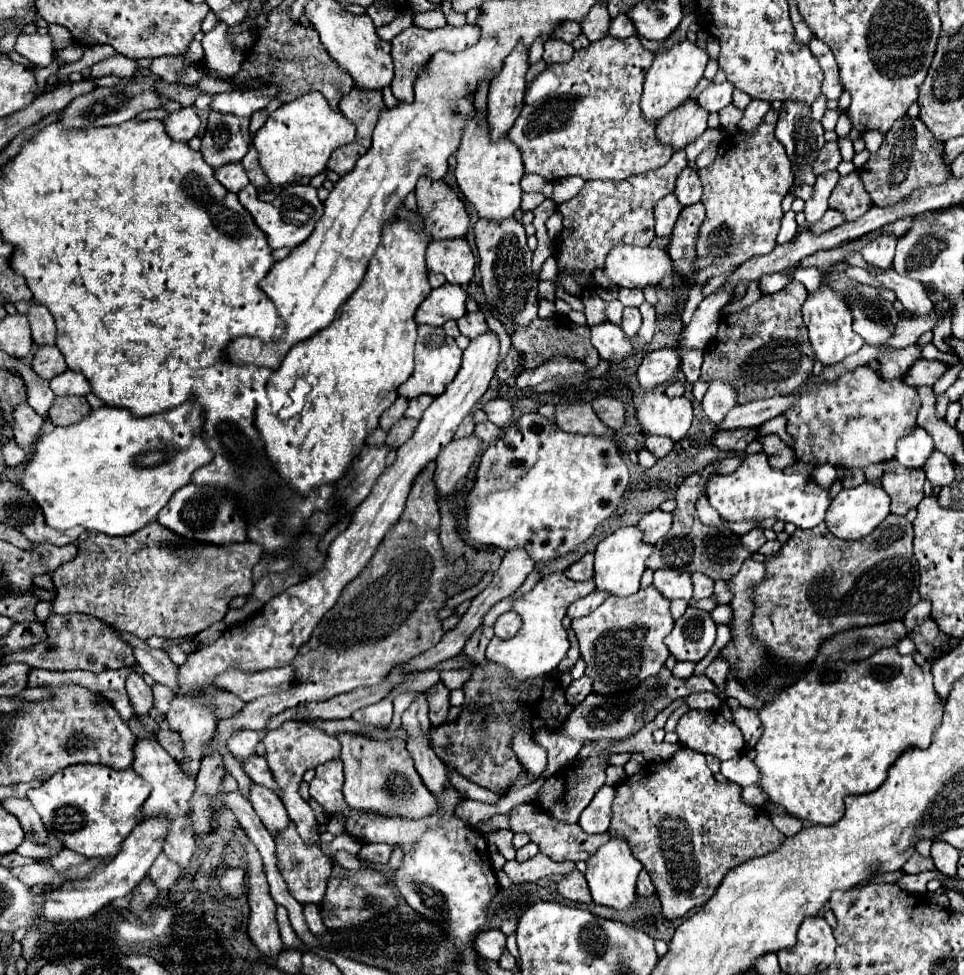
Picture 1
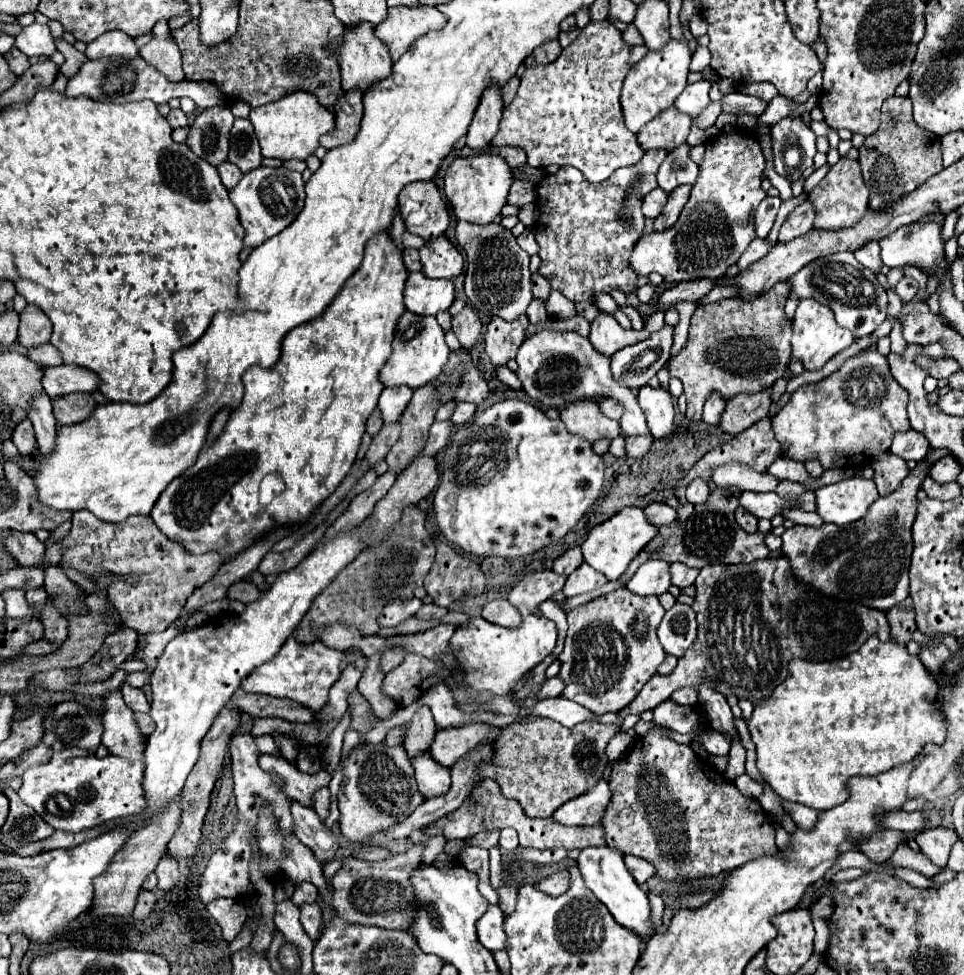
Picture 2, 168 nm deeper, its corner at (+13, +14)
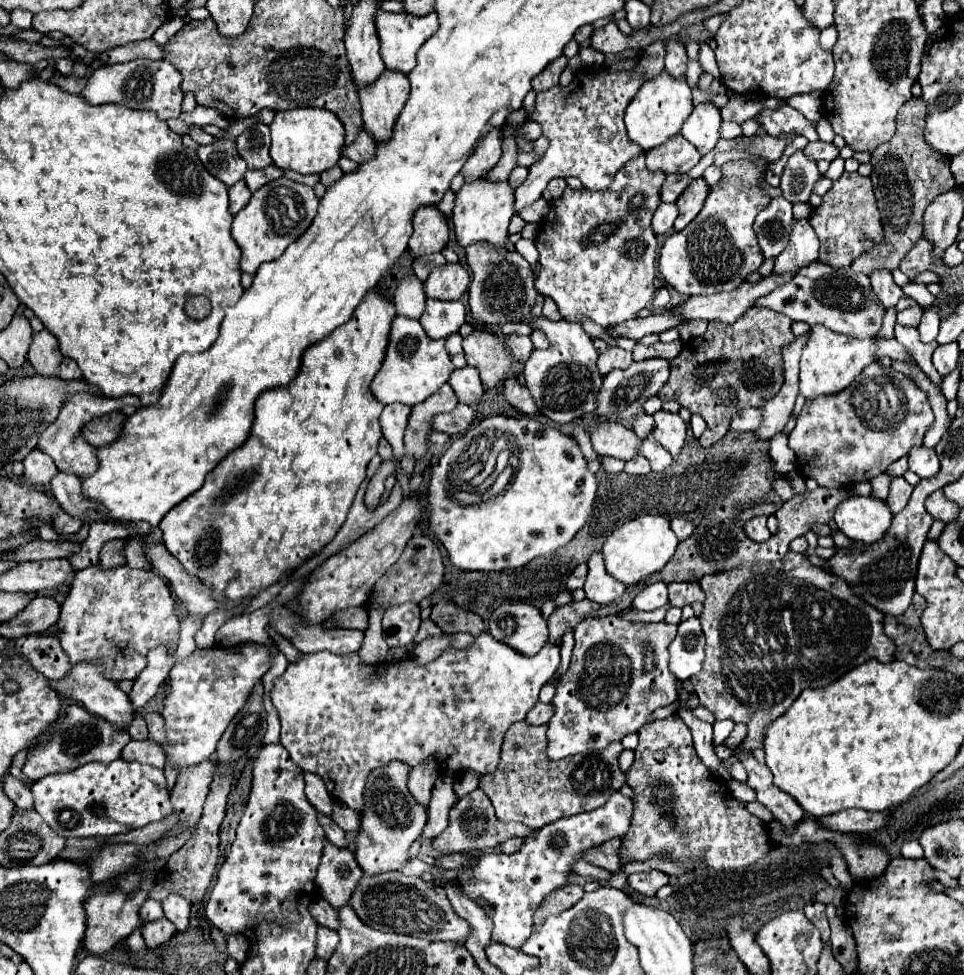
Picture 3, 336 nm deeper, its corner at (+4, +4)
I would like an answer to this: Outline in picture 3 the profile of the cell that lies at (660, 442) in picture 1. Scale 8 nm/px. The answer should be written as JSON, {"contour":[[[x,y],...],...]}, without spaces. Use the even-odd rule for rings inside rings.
{"contour":[[[641,455],[625,463],[625,473],[627,473],[627,475],[647,475],[649,471],[651,471],[651,467],[649,467],[647,459],[641,457]]]}

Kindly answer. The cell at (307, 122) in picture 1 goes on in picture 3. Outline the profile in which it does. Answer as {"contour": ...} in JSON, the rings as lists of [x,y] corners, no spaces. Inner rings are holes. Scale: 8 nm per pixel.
{"contour":[[[313,107],[279,111],[269,127],[271,127],[271,159],[283,171],[291,169],[303,175],[307,173],[321,175],[323,171],[335,167],[337,161],[341,159],[345,127],[331,111]]]}

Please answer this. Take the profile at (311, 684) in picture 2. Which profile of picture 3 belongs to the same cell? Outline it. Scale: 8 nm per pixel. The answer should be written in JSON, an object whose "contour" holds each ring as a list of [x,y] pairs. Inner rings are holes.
{"contour":[[[481,633],[479,637],[475,637],[475,643],[469,649],[463,649],[461,651],[461,649],[449,647],[447,651],[443,651],[439,655],[439,659],[435,659],[431,663],[425,663],[425,665],[417,665],[411,657],[405,657],[405,659],[395,661],[395,663],[365,665],[359,659],[357,653],[351,653],[351,655],[335,655],[335,653],[329,653],[329,651],[319,651],[319,653],[313,653],[313,655],[303,655],[299,661],[289,663],[287,671],[281,677],[275,679],[275,687],[273,687],[273,705],[275,705],[275,709],[279,713],[279,721],[281,721],[281,745],[289,751],[291,759],[295,759],[295,763],[303,771],[315,773],[315,775],[319,775],[325,781],[325,787],[331,793],[331,797],[339,799],[341,803],[347,803],[347,807],[351,807],[353,811],[363,811],[365,809],[363,789],[365,789],[365,783],[367,783],[369,773],[373,769],[377,769],[377,767],[383,767],[383,765],[395,761],[395,759],[401,761],[401,763],[405,763],[405,765],[409,765],[409,769],[411,769],[411,767],[417,767],[419,763],[423,763],[425,759],[435,757],[437,763],[439,763],[441,773],[445,773],[445,775],[457,777],[463,771],[473,771],[473,773],[477,773],[477,777],[483,777],[483,775],[487,775],[487,773],[491,773],[491,771],[497,769],[505,731],[513,723],[525,719],[527,711],[537,703],[537,697],[539,697],[541,687],[547,681],[551,681],[551,677],[555,675],[555,671],[559,667],[559,661],[561,661],[561,657],[559,657],[559,647],[557,645],[547,643],[541,649],[541,653],[537,653],[535,657],[523,657],[517,651],[513,651],[511,647],[495,641],[489,633]]]}

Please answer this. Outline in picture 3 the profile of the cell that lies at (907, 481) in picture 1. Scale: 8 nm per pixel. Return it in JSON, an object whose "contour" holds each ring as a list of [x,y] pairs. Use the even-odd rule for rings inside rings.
{"contour":[[[895,477],[893,479],[891,491],[889,491],[889,497],[887,497],[887,505],[889,505],[889,509],[891,509],[893,515],[899,513],[899,511],[903,511],[903,507],[909,503],[911,491],[913,491],[913,487],[903,477]]]}

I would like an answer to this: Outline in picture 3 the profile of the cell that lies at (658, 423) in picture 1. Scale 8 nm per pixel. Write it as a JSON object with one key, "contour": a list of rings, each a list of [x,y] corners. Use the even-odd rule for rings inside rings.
{"contour":[[[657,411],[659,413],[659,425],[651,431],[651,439],[655,439],[659,445],[663,445],[673,457],[679,457],[683,443],[685,443],[685,433],[687,425],[679,415]]]}

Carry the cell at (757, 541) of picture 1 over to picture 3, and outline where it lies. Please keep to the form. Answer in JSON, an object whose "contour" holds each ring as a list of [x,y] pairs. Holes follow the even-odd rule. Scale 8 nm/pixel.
{"contour":[[[757,515],[757,517],[749,519],[747,525],[745,525],[745,533],[747,533],[753,541],[757,541],[757,543],[767,541],[767,539],[771,537],[771,533],[769,533],[765,521],[767,521],[767,515]]]}

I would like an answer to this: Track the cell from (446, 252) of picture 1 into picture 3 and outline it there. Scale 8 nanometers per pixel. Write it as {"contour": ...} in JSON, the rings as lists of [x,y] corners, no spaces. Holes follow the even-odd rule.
{"contour":[[[447,263],[443,267],[435,267],[427,281],[423,283],[423,291],[429,299],[439,301],[457,301],[463,297],[471,283],[467,269],[459,263]]]}

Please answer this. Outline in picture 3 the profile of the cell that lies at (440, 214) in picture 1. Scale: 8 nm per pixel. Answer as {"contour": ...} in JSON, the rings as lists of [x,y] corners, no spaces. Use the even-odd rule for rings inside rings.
{"contour":[[[423,207],[413,217],[413,233],[409,239],[409,253],[423,257],[443,251],[449,241],[449,227],[437,207]]]}

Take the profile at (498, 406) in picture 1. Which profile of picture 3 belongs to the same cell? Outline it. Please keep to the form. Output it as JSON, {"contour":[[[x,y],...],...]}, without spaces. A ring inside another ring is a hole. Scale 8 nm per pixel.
{"contour":[[[469,365],[463,369],[455,369],[449,377],[449,385],[457,393],[459,403],[465,403],[465,405],[475,405],[485,395],[481,379],[479,379],[479,371]]]}

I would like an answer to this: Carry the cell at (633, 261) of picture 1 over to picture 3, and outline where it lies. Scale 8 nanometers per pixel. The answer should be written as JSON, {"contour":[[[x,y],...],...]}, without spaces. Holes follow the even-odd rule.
{"contour":[[[729,161],[721,169],[723,179],[719,185],[711,187],[701,213],[683,231],[669,235],[659,253],[659,273],[675,291],[683,295],[733,291],[763,263],[753,221],[755,215],[769,203],[769,197],[759,187],[759,177],[765,175],[767,165]]]}

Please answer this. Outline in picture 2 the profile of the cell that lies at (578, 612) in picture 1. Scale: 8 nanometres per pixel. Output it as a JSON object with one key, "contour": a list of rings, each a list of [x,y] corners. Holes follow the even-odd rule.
{"contour":[[[582,563],[574,573],[568,575],[562,587],[562,593],[564,597],[576,597],[594,589],[600,589],[604,583],[606,583],[606,577],[602,573],[592,569],[588,563]]]}

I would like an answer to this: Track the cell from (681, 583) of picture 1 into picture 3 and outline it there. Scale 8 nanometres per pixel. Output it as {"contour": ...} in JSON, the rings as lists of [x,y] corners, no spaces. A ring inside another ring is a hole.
{"contour":[[[653,583],[649,587],[645,587],[635,599],[631,609],[639,609],[639,611],[653,611],[667,605],[667,585],[665,583]]]}

